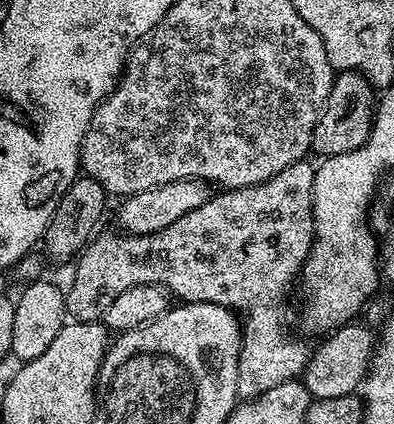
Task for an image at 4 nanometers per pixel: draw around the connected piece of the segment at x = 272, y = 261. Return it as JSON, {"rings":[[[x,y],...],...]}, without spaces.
{"rings":[[[306,160],[292,163],[255,186],[223,189],[200,204],[200,208],[188,212],[188,216],[180,216],[180,220],[155,234],[99,233],[76,259],[78,267],[74,270],[74,279],[70,282],[70,290],[68,286],[65,291],[67,315],[76,322],[96,322],[120,292],[137,286],[161,286],[182,302],[220,304],[240,312],[244,321],[241,323],[242,351],[236,368],[239,399],[259,398],[268,388],[295,381],[310,365],[312,357],[311,347],[306,347],[305,340],[297,338],[290,328],[290,321],[293,318],[295,321],[296,314],[286,303],[286,293],[301,275],[302,265],[314,246],[312,188],[315,167],[308,163]]]}

